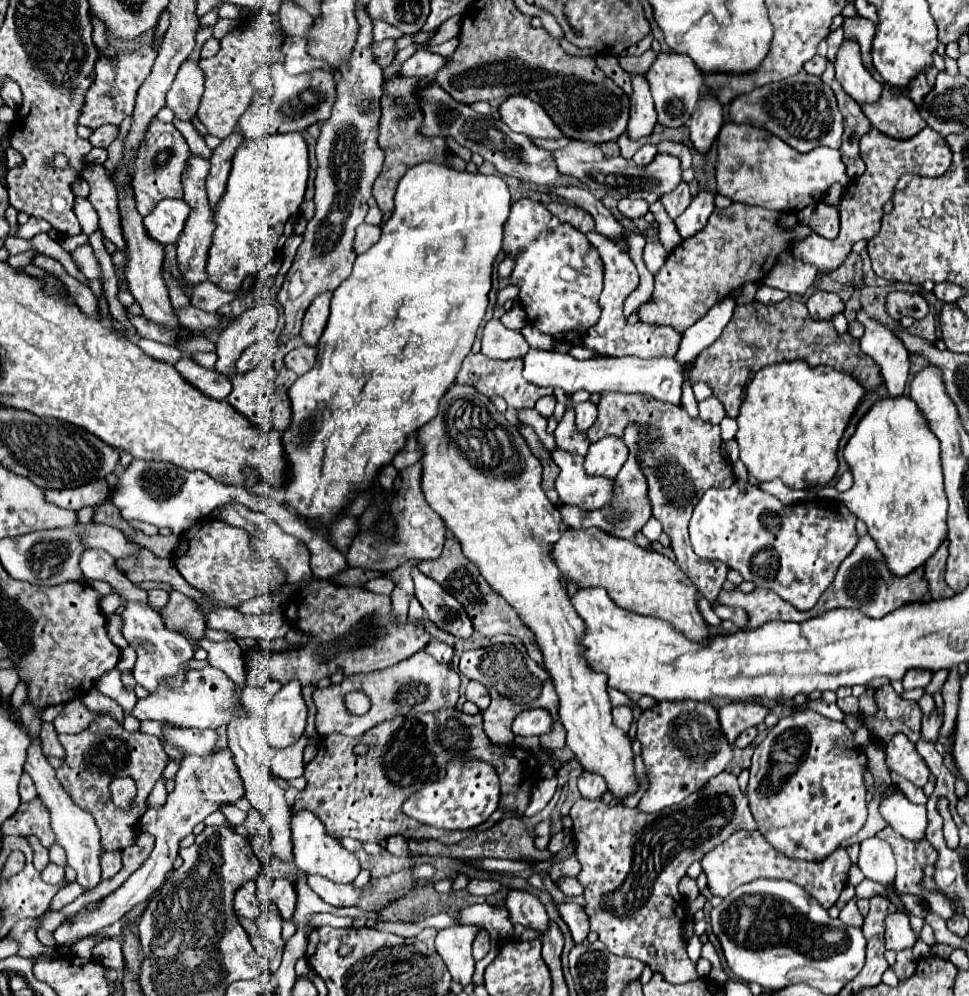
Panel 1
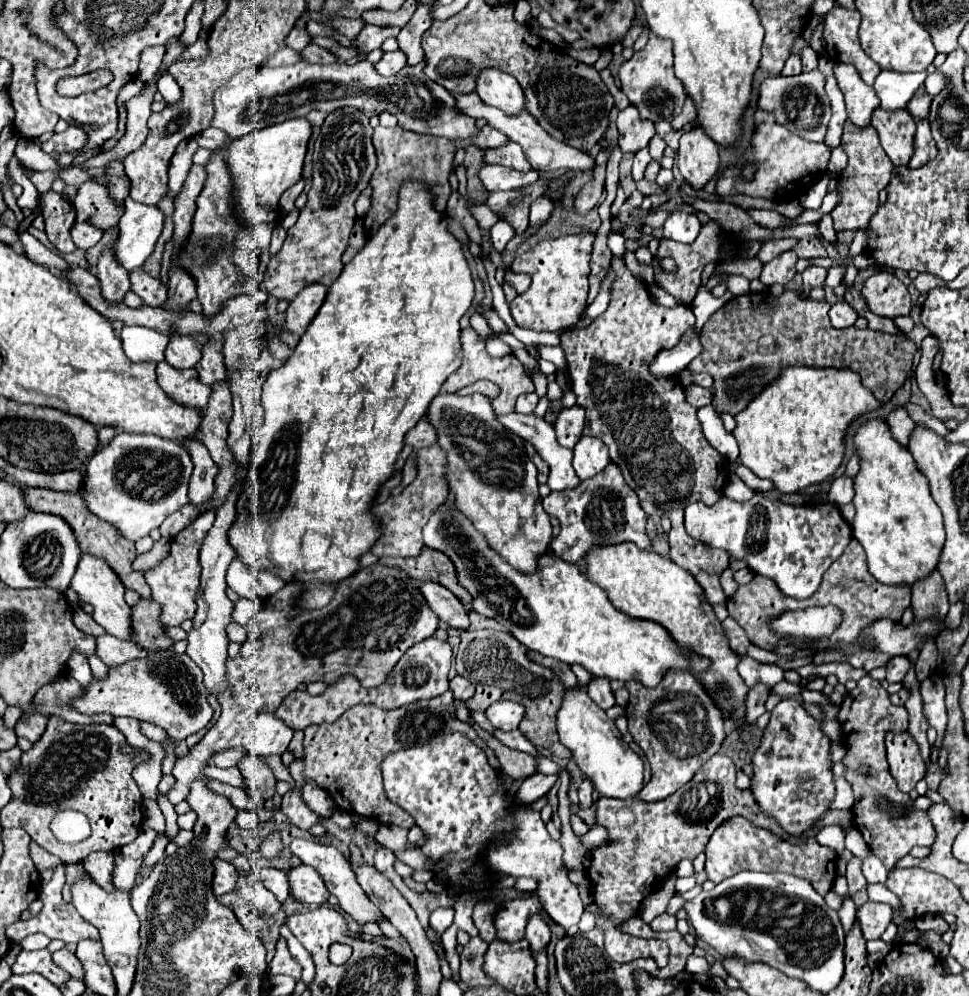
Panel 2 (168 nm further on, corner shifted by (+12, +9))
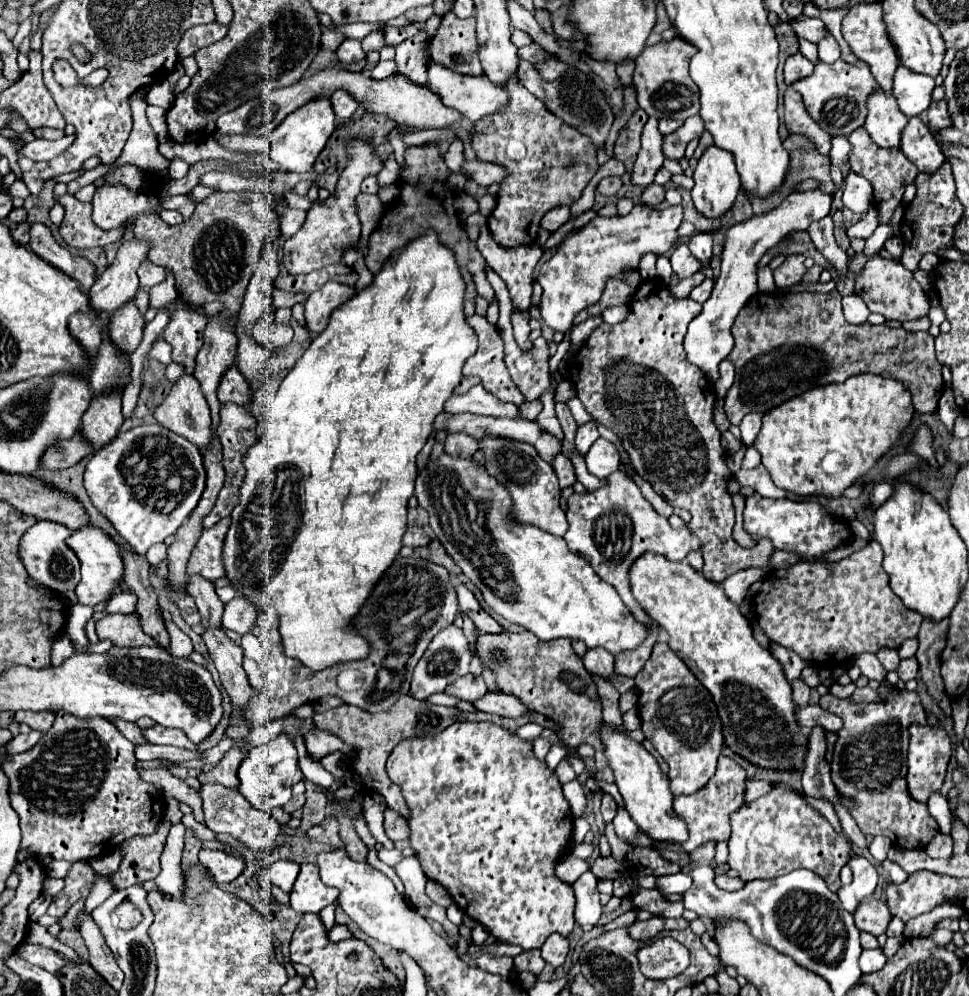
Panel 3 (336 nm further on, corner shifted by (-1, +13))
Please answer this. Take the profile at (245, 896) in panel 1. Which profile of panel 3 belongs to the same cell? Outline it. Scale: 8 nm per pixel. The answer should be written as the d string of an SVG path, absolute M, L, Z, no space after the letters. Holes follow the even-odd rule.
M207 848L199 850L199 862L201 862L201 866L205 866L211 872L211 876L217 882L231 882L245 868L245 862L241 858L235 858L227 852L219 852L219 850L207 850Z

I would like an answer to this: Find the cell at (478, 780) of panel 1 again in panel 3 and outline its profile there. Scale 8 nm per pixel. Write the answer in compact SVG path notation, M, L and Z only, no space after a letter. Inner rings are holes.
M463 720L463 722L451 724L449 728L445 728L443 732L439 732L431 738L407 738L407 740L399 742L387 758L387 774L401 788L403 798L407 802L407 808L409 808L409 820L407 820L409 822L409 846L413 848L417 860L421 862L423 874L429 880L435 880L437 884L441 884L451 894L453 902L469 918L483 924L485 930L489 934L493 934L499 942L517 944L525 950L541 948L543 942L555 932L565 936L565 938L573 932L573 928L575 928L575 918L573 918L575 892L573 892L571 884L561 882L555 874L555 866L567 854L567 848L571 844L573 814L571 814L569 802L563 796L563 788L557 780L557 774L553 770L549 770L545 762L535 758L533 740L523 740L517 734L511 734L507 728L497 726L493 722L467 722L467 720Z

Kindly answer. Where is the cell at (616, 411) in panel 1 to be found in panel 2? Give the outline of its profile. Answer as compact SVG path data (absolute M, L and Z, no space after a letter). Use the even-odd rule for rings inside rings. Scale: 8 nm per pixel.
M612 256L612 270L614 280L610 286L610 304L608 310L592 320L584 328L570 328L562 332L562 350L568 364L568 376L570 376L570 388L578 396L578 406L586 408L586 428L584 434L598 436L608 448L610 458L614 464L620 466L624 480L634 488L634 492L640 498L640 506L650 516L666 516L672 522L670 528L670 560L676 562L680 568L688 570L694 580L702 586L704 596L710 606L726 604L728 598L724 590L720 588L720 574L728 568L728 554L726 552L708 552L704 544L698 544L692 540L682 524L684 508L694 502L702 500L706 504L714 504L718 496L722 496L724 488L724 464L726 464L726 478L728 478L728 462L720 456L718 450L710 446L710 442L702 434L702 426L696 418L696 408L692 408L684 400L684 390L676 390L678 382L674 378L670 380L656 380L646 372L646 360L650 356L656 356L656 352L664 348L674 348L686 328L694 326L694 314L686 306L674 306L666 308L660 306L650 298L648 288L632 276L632 272L626 268L624 260L620 256Z

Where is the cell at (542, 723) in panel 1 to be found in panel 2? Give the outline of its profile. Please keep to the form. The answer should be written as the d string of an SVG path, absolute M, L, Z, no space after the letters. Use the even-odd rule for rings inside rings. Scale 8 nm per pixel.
M504 700L504 702L494 702L494 704L486 710L486 716L488 716L488 720L490 720L496 728L500 728L500 730L504 730L504 732L512 732L512 730L516 730L518 724L522 722L522 718L524 718L524 708L522 708L522 704L518 704L518 702L508 702L508 700Z

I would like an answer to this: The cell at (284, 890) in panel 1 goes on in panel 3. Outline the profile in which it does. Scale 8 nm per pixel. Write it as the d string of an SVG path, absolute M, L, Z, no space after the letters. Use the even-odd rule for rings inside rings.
M279 860L269 868L269 882L279 886L283 892L291 892L297 874L299 874L299 864L289 860Z

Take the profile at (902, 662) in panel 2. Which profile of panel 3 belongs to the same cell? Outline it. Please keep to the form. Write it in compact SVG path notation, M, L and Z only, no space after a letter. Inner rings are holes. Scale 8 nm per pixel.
M907 658L907 660L901 660L901 666L899 666L897 674L899 674L899 678L903 682L907 682L907 680L913 680L917 676L917 670L919 670L917 660L915 658Z

